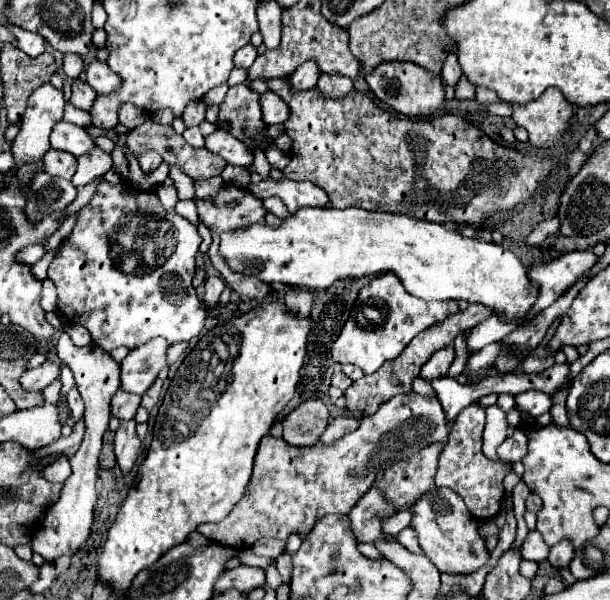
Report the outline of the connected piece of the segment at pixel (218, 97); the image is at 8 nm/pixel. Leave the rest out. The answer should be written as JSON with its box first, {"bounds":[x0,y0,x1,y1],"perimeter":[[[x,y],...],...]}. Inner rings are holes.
{"bounds":[202,83,228,107],"perimeter":[[[224,83],[224,85],[218,85],[218,87],[214,87],[212,91],[208,91],[202,101],[204,101],[208,107],[220,105],[220,103],[224,101],[224,97],[226,97],[226,91],[228,91],[228,85],[226,85],[226,83]]]}

